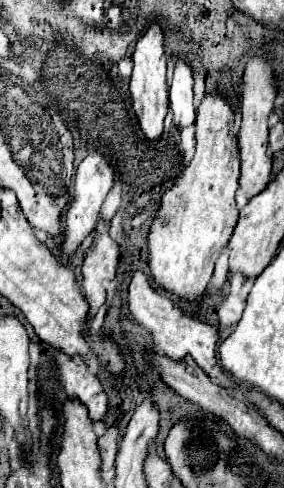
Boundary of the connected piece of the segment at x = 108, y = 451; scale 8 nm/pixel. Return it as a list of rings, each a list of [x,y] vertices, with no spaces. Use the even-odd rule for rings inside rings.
[[[110,427],[108,433],[104,433],[100,439],[98,439],[98,449],[100,449],[100,455],[102,455],[102,471],[108,471],[114,467],[114,459],[116,459],[116,453],[120,449],[118,445],[118,429],[116,427]]]

